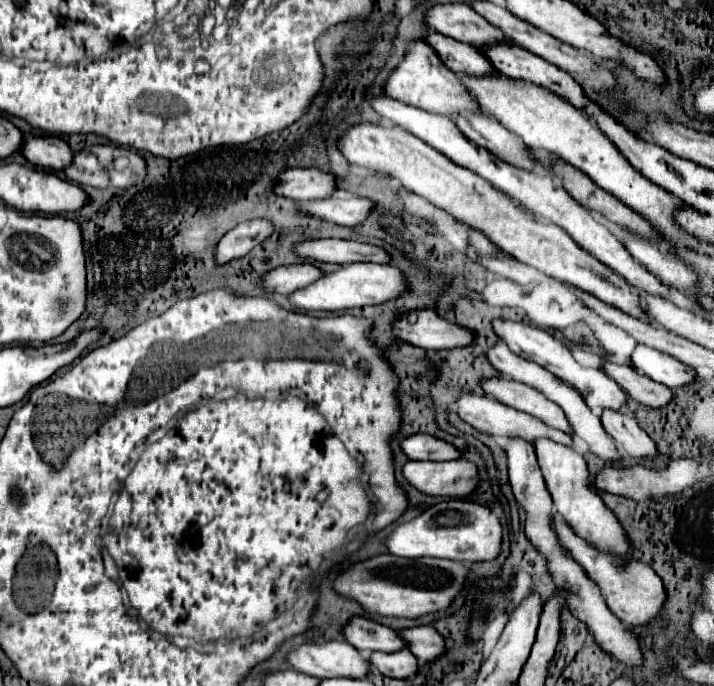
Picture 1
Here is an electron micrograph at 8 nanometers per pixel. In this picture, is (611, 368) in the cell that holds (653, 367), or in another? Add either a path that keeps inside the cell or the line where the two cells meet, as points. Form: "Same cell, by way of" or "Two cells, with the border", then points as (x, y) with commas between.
Two cells, with the border (634, 367), (641, 374), (648, 376), (655, 382), (668, 386), (675, 392)

